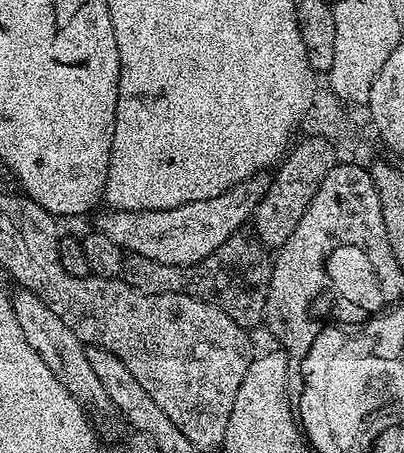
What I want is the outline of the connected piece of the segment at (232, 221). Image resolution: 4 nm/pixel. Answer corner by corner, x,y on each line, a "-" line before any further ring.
266,171
258,172
240,182
237,186
233,186
225,194
217,194
217,198
189,202
185,206
177,206
169,210
151,210
149,212
100,211
94,217
94,219
96,218
94,227
101,234
105,234
105,238
117,242
117,246
124,248
132,256
149,258
169,266
196,264
205,258
209,258
209,254
213,254
213,250
217,250
217,246
221,246
221,242
225,242
233,233
240,231
244,227
243,223
247,219
248,223
254,217
255,207
264,200
272,182
272,177
267,175

